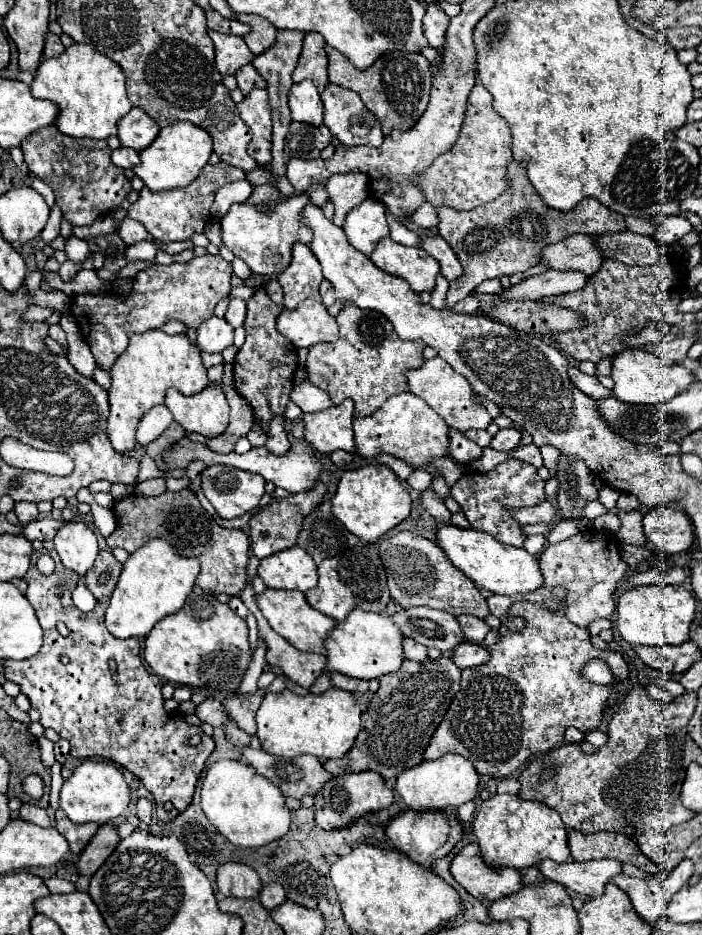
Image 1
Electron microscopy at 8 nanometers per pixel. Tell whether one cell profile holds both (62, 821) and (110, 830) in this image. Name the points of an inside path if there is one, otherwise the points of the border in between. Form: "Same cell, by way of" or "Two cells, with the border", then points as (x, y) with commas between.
Two cells, with the border (74, 860), (86, 848), (86, 845), (90, 842), (90, 839), (92, 839), (92, 837), (96, 834), (96, 831), (98, 831), (99, 826)

